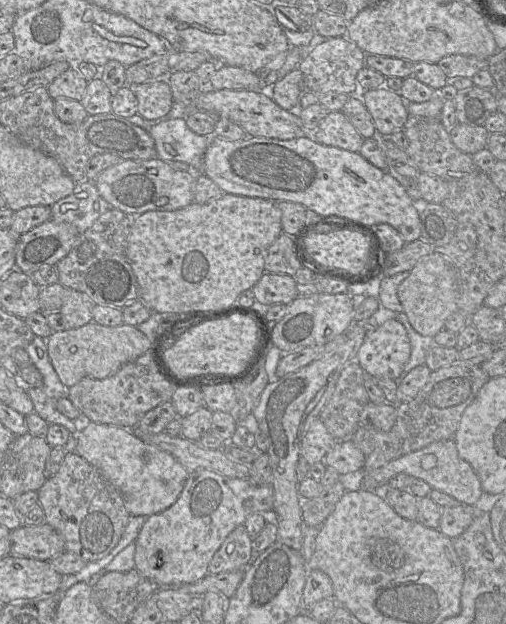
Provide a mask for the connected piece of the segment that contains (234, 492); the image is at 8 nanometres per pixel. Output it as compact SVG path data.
M197 470L190 472L177 501L166 510L147 517L145 523L143 524L135 540L135 569L149 580L158 584L160 587L177 587L185 584L196 583L208 574L209 563L229 533L239 525L244 525L247 518L253 513L263 513L266 514L270 519L274 519L274 490L272 485L258 486L250 479L230 478L210 470Z

